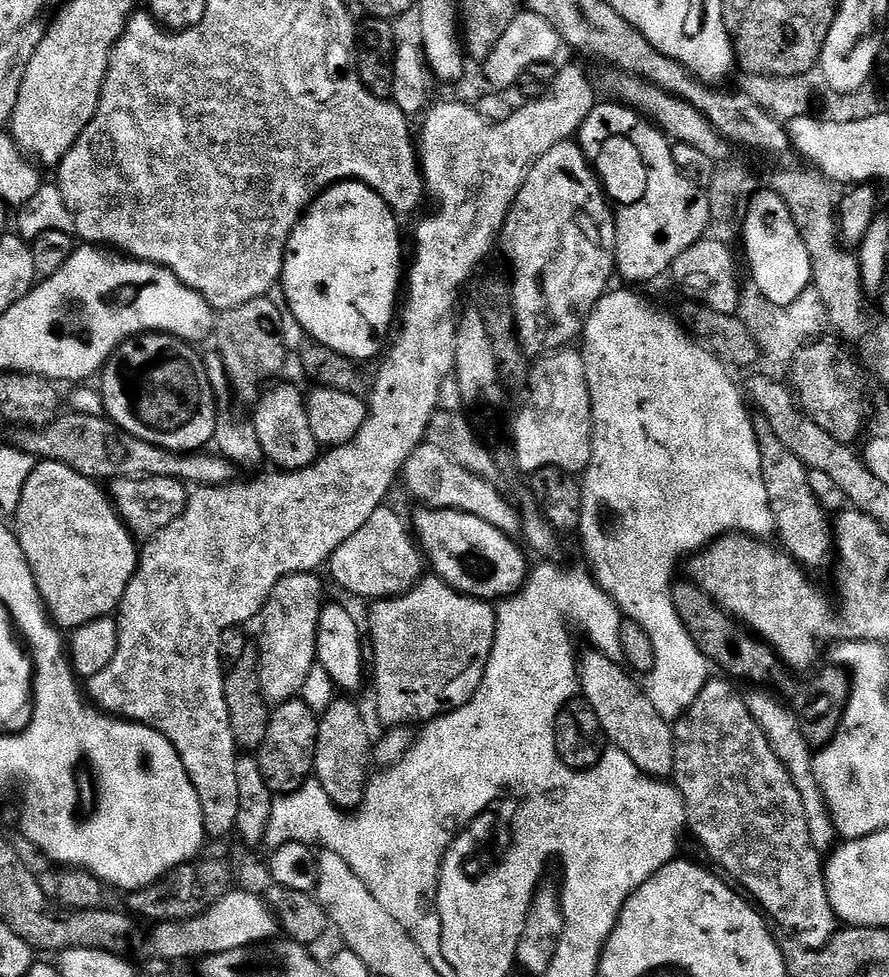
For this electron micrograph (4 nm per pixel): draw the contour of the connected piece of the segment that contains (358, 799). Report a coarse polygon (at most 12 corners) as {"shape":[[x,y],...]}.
{"shape":[[335,697],[319,717],[313,775],[355,811],[372,767],[359,706]]}

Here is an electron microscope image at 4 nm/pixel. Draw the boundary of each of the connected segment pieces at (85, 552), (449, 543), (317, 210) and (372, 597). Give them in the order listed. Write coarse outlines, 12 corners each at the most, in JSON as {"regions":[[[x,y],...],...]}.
{"regions":[[[53,460],[14,531],[61,630],[117,611],[138,544],[99,483]],[[421,507],[431,571],[489,602],[530,575],[525,549],[474,514]],[[357,180],[308,205],[287,311],[357,362],[385,351],[400,224]],[[391,506],[326,568],[367,602],[405,596],[426,560]]]}

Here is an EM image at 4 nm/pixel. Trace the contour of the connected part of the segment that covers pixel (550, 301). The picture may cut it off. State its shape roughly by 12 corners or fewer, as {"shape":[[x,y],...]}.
{"shape":[[579,143],[528,171],[499,247],[529,357],[609,291],[613,205]]}

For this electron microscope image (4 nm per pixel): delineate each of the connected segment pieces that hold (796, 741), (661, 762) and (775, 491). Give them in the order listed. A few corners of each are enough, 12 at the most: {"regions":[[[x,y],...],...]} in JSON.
{"regions":[[[771,691],[746,699],[754,722],[786,766],[820,853],[838,844],[814,749],[799,720]],[[578,656],[578,688],[605,741],[671,770],[673,725],[623,663]],[[765,416],[752,425],[783,551],[805,570],[834,560],[834,528],[808,467]]]}

